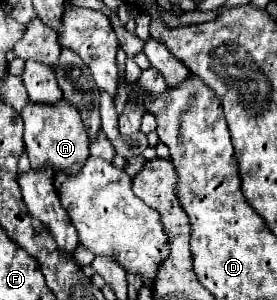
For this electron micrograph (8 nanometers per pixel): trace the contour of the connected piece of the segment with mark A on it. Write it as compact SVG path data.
M26 104L20 116L24 120L24 142L28 158L32 162L32 170L50 166L54 172L64 172L68 176L76 176L82 170L86 158L90 156L90 140L84 132L76 108L68 104L60 104L60 108L44 108L44 104Z

